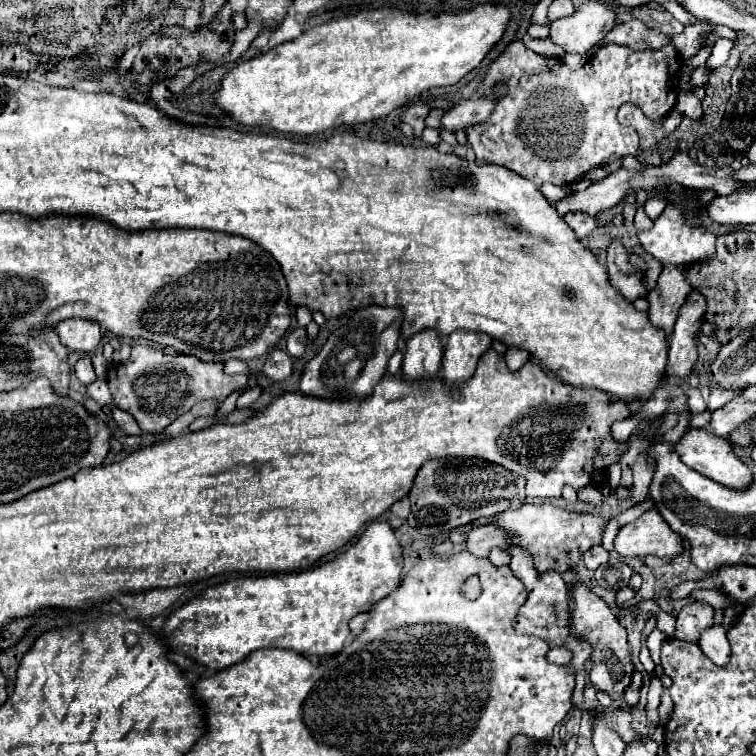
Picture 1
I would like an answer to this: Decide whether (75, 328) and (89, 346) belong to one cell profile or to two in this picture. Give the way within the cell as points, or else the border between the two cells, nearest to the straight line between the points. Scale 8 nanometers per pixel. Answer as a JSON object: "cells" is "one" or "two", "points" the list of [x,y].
{"cells":"one","points":[[82,346]]}

